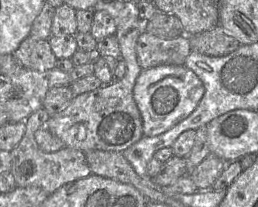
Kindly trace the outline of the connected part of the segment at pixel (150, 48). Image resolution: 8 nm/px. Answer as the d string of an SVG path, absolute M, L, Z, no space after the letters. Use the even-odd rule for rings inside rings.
M144 31L136 44L138 62L143 70L159 65L184 65L190 52L189 36L186 34L162 39Z

